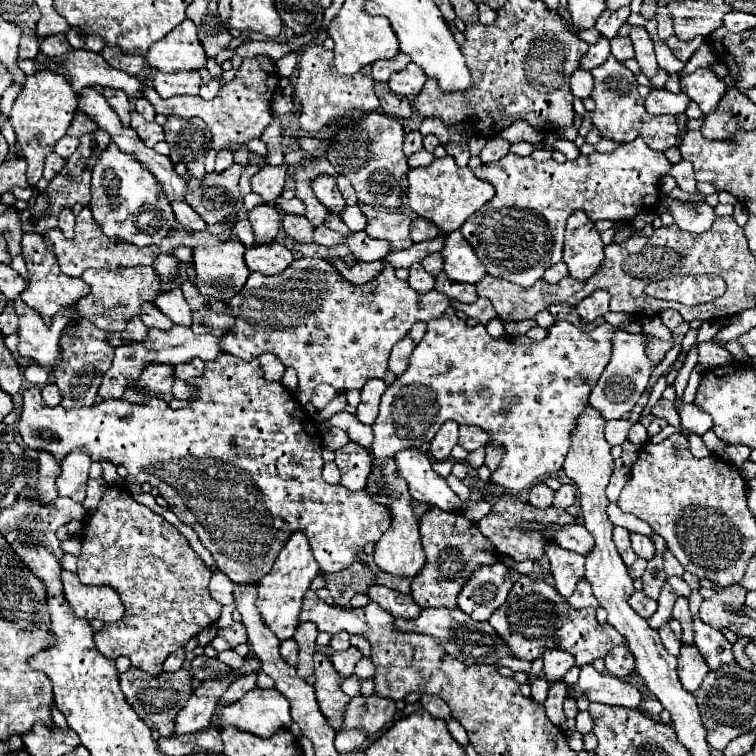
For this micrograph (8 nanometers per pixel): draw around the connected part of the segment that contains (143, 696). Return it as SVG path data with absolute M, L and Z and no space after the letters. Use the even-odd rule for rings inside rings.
M130 666L126 672L118 674L122 692L124 692L128 704L136 710L136 714L140 714L140 718L146 722L146 726L156 730L160 736L172 736L174 718L176 718L180 706L184 706L184 702L188 702L188 698L192 694L190 678L192 678L192 674L188 670L162 672L158 676L150 676L148 672L138 670L136 666Z

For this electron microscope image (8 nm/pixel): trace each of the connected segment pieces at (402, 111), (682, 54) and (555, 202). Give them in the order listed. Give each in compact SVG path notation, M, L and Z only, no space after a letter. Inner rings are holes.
M376 84L376 96L380 98L380 106L386 116L394 116L394 118L410 118L412 116L410 100L404 96L392 94L386 84Z
M672 36L672 38L668 38L668 46L672 48L672 52L674 52L674 56L676 56L678 60L688 62L690 56L700 48L700 44L702 44L704 40L706 40L706 38L694 38L692 42L680 42L676 36Z
M642 138L622 144L610 154L580 154L576 160L556 162L534 162L530 156L506 154L498 162L482 164L474 170L474 174L482 180L488 180L496 188L496 196L486 202L480 210L476 210L460 228L462 236L466 236L468 244L474 248L480 262L486 266L486 272L494 278L514 282L518 286L530 288L534 286L546 268L562 260L562 240L564 226L568 216L574 210L584 210L592 222L596 220L614 220L614 222L632 222L642 212L656 212L660 202L660 178L668 174L672 164L664 156L664 152L652 150Z

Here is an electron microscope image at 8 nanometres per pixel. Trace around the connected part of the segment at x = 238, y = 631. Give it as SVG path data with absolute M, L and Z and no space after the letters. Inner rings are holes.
M234 622L226 630L218 630L218 634L222 634L232 648L236 648L242 642L248 642L248 634L246 634L246 628L244 628L242 622Z

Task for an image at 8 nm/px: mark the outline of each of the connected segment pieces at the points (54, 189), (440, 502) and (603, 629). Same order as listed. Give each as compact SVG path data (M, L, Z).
M96 130L96 134L86 134L84 138L80 138L80 146L76 148L76 152L66 160L64 168L54 176L54 180L48 182L44 194L40 192L34 206L18 212L24 232L38 232L38 234L50 232L56 228L56 218L64 208L72 208L74 204L82 204L82 206L90 204L92 166L96 164L96 160L100 160L100 154L108 146L108 142L110 142L110 138L108 138L108 132L104 132L104 130Z
M416 448L400 450L394 460L398 466L396 474L408 482L408 490L414 500L432 502L446 512L458 512L462 508L462 500L452 492L446 478L432 472L432 462L424 452Z
M520 576L504 606L500 606L488 622L506 642L512 656L528 662L540 658L548 648L560 648L576 658L576 666L584 666L592 664L596 658L604 658L612 646L624 644L624 636L614 626L598 624L596 610L572 608L566 598L542 578L532 580L528 576Z

